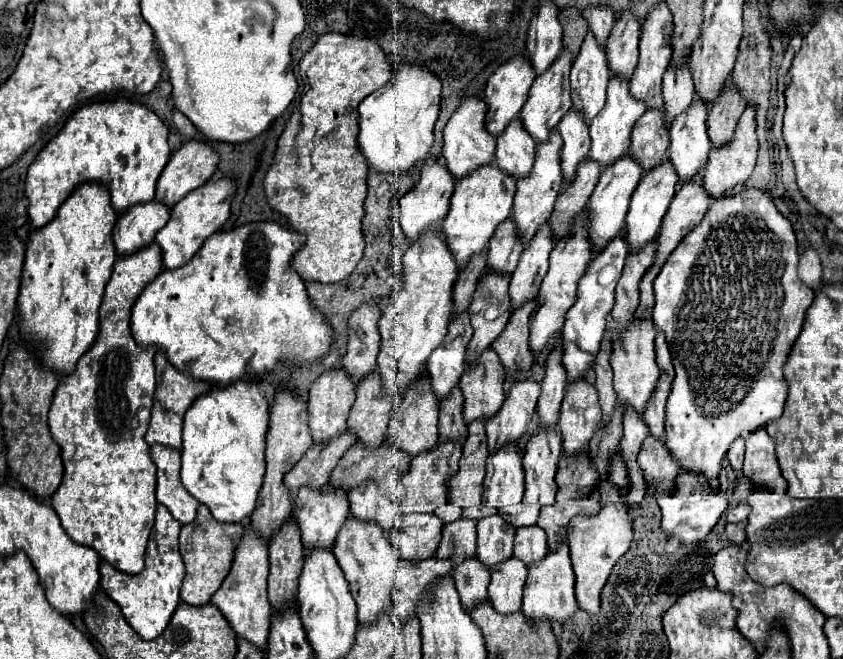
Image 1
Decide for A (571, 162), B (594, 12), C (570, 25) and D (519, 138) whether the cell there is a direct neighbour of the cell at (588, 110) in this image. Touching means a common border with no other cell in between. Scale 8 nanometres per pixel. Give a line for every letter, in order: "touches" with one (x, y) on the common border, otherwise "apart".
A: touches (580, 116)
B: touches (595, 40)
C: touches (581, 44)
D: apart

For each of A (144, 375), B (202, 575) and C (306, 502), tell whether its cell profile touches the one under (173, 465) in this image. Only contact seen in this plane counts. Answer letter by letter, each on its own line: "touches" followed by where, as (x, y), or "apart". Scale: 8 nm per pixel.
A: touches (155, 474)
B: touches (195, 516)
C: apart

